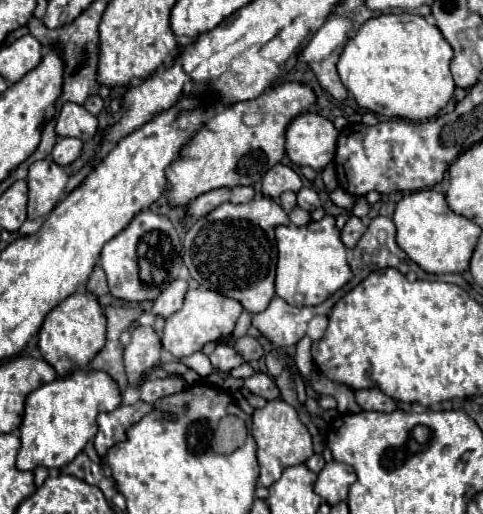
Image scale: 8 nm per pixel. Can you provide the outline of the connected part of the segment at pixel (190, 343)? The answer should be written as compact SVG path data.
M194 288L188 290L184 296L184 306L166 318L164 332L162 332L162 346L174 356L174 358L184 358L190 356L198 350L204 348L208 342L216 342L220 336L228 336L234 330L234 324L242 312L240 302L222 296L214 290L204 290L204 288Z

